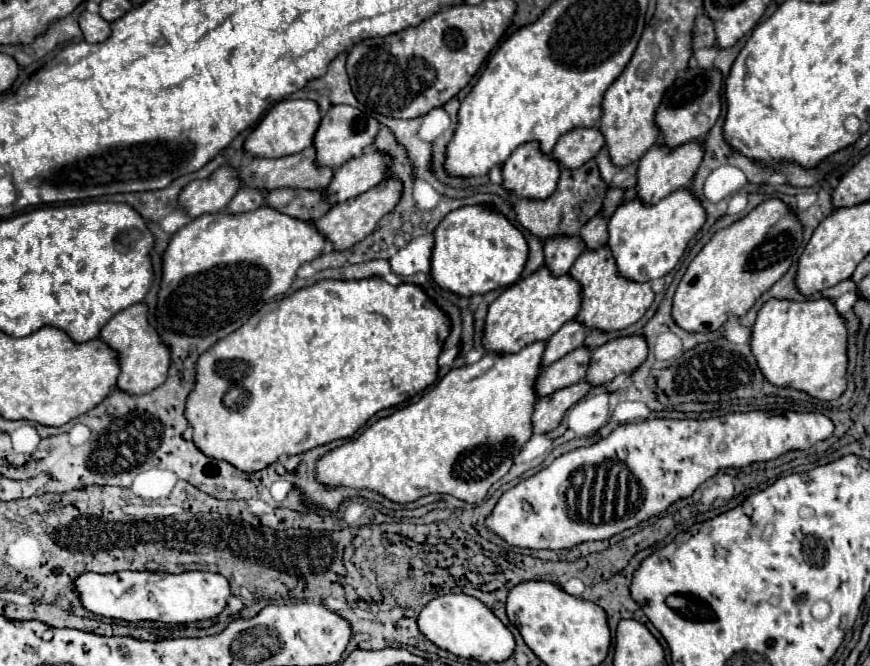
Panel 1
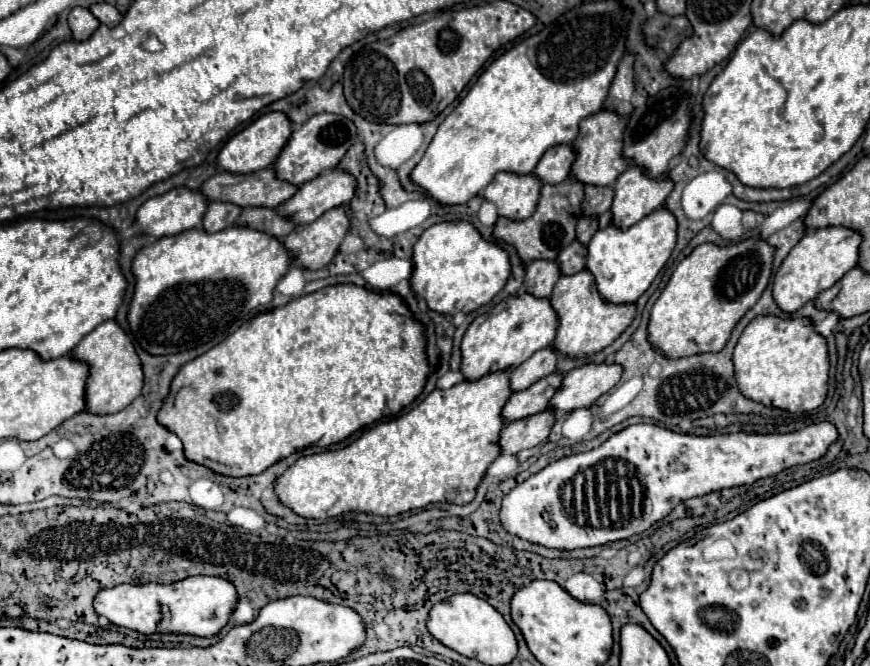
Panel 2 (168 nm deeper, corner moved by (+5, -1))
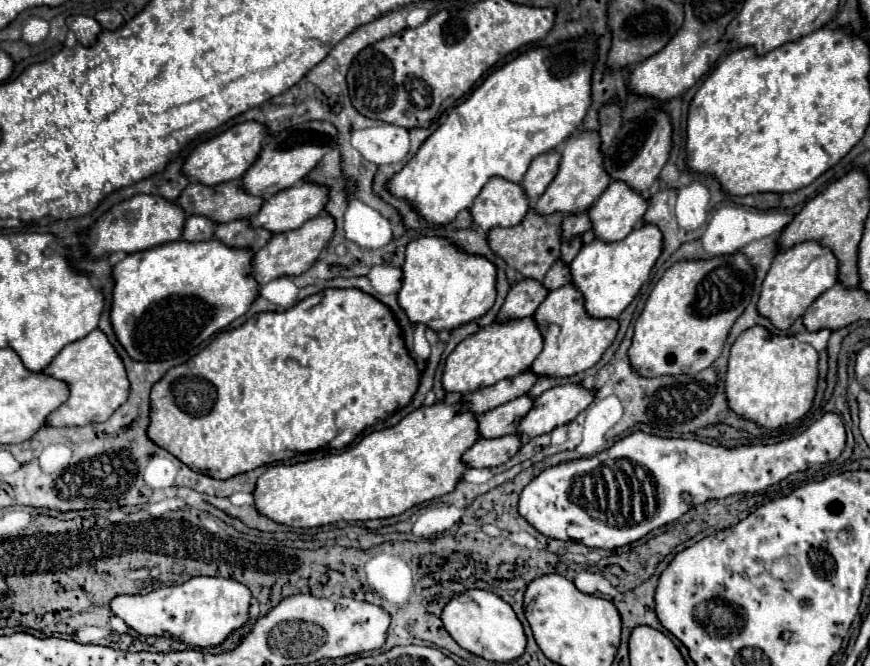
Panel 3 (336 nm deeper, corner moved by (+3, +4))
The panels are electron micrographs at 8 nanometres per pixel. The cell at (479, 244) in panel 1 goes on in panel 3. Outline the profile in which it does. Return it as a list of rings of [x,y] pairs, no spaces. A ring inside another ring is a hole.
[[[418,238],[408,244],[398,304],[412,324],[424,324],[436,332],[450,332],[484,316],[492,308],[494,298],[496,268],[486,258],[460,252],[444,238]]]

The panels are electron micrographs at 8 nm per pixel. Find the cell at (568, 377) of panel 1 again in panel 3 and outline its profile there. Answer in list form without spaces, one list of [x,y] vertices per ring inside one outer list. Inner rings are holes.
[[[520,396],[512,402],[506,402],[488,414],[482,414],[478,418],[478,434],[480,438],[500,438],[506,434],[514,434],[520,418],[528,414],[532,408],[532,398],[530,396]]]

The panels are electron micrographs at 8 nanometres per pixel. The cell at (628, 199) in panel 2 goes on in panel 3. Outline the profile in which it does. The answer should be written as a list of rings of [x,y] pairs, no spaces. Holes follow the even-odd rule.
[[[612,182],[588,210],[592,232],[602,242],[626,238],[642,220],[648,202],[628,184]]]

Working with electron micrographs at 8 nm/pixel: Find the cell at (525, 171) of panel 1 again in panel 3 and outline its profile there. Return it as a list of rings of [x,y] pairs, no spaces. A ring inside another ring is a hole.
[[[490,178],[488,184],[476,196],[470,214],[472,222],[484,232],[496,226],[516,226],[528,212],[528,198],[520,184],[504,178]]]

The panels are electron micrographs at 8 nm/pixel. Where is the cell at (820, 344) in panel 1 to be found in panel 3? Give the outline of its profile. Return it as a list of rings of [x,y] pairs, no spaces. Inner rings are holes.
[[[754,326],[742,332],[732,344],[726,370],[726,394],[730,410],[744,420],[768,430],[796,422],[810,410],[816,382],[818,352],[794,336],[768,334],[762,326]]]

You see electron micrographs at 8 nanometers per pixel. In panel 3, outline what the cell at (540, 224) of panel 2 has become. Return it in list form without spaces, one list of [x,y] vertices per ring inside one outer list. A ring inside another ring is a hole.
[[[534,208],[528,210],[524,220],[512,228],[492,228],[488,232],[488,246],[506,262],[506,276],[510,284],[522,282],[526,278],[542,280],[550,266],[560,258],[560,224],[564,214],[556,212],[552,216],[538,216]]]

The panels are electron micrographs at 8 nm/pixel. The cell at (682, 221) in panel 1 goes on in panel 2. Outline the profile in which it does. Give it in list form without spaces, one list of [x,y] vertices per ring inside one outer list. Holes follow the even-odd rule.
[[[660,207],[628,229],[608,225],[596,231],[588,243],[586,267],[594,273],[600,295],[610,303],[634,303],[670,259],[674,235],[678,235],[674,227],[678,227],[674,215],[670,215],[670,211],[662,211]]]

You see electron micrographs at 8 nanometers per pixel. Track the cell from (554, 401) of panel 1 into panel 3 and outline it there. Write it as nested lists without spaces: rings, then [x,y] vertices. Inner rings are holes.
[[[508,434],[494,440],[480,438],[472,448],[462,456],[462,462],[470,468],[494,468],[508,462],[522,448],[518,434]]]

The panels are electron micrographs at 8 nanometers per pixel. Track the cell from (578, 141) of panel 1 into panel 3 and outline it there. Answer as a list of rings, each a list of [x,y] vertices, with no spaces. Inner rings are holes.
[[[546,152],[546,154],[540,154],[538,158],[532,160],[530,168],[524,174],[524,180],[520,182],[524,194],[530,200],[536,200],[544,194],[546,186],[554,180],[554,176],[558,172],[558,164],[560,164],[558,152]]]

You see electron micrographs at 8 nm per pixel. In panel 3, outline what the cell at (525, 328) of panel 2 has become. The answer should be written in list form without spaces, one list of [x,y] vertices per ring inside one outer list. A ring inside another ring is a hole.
[[[534,318],[512,320],[506,324],[490,324],[480,332],[460,342],[446,358],[442,372],[442,388],[448,394],[470,394],[484,386],[492,386],[504,378],[514,378],[526,372],[542,350],[542,334],[534,324]]]

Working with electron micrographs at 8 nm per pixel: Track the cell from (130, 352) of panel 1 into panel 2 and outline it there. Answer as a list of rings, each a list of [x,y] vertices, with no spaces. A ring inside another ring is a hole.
[[[114,321],[100,323],[92,333],[88,333],[72,351],[72,357],[86,361],[92,371],[86,383],[86,409],[90,413],[116,413],[128,407],[142,393],[142,363],[128,337],[128,333]]]

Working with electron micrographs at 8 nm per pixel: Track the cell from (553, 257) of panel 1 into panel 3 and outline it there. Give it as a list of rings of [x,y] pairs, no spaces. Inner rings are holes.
[[[522,280],[514,284],[496,316],[496,322],[510,322],[532,316],[540,302],[546,298],[546,294],[548,290],[536,280]]]

